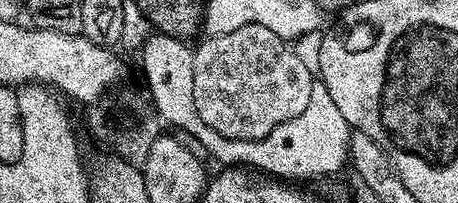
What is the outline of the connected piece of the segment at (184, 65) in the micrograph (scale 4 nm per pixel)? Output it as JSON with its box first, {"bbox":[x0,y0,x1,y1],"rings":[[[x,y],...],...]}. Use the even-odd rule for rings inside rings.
{"bbox":[143,32,352,184],"rings":[[[151,32],[143,42],[145,90],[150,94],[160,119],[166,125],[168,122],[184,130],[179,132],[188,139],[196,138],[220,162],[220,167],[241,166],[291,184],[307,184],[303,182],[310,178],[327,178],[337,173],[343,165],[348,165],[348,142],[352,131],[337,104],[333,104],[333,96],[329,96],[322,80],[316,80],[313,84],[313,96],[309,96],[309,104],[305,104],[305,112],[301,112],[301,116],[293,116],[293,120],[277,124],[277,128],[273,128],[273,132],[261,140],[233,140],[229,136],[221,136],[221,132],[209,128],[209,124],[197,116],[197,100],[193,100],[194,59],[195,51],[184,39]]]}

